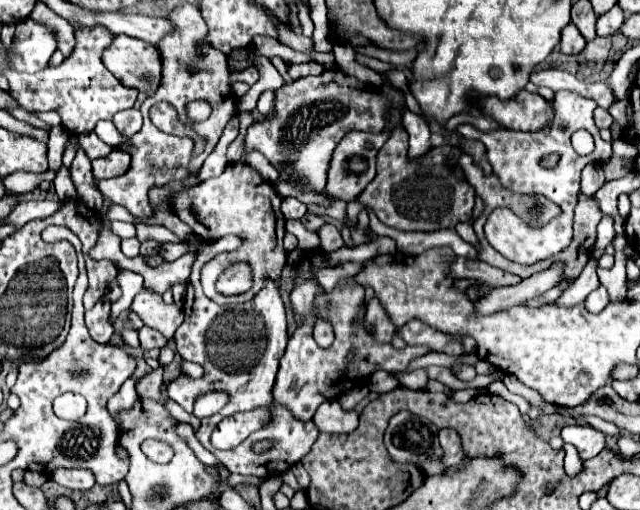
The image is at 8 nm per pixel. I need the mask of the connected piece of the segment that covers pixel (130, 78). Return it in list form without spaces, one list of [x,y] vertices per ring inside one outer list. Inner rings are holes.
[[[117,35],[105,49],[103,63],[127,87],[151,95],[161,81],[161,53],[155,45],[129,35]]]

